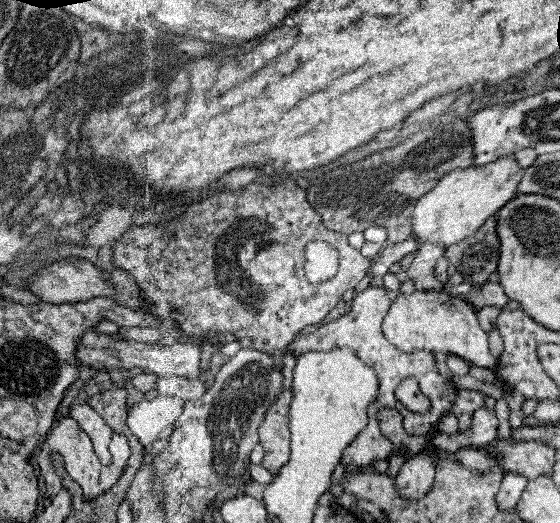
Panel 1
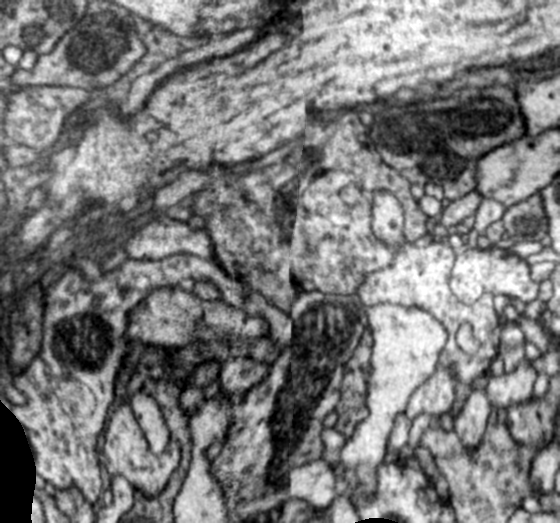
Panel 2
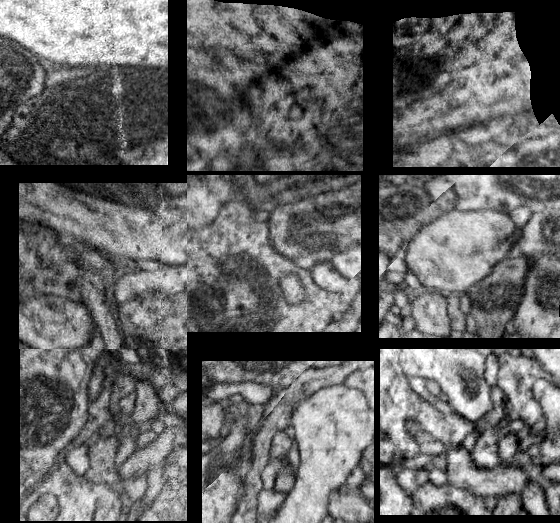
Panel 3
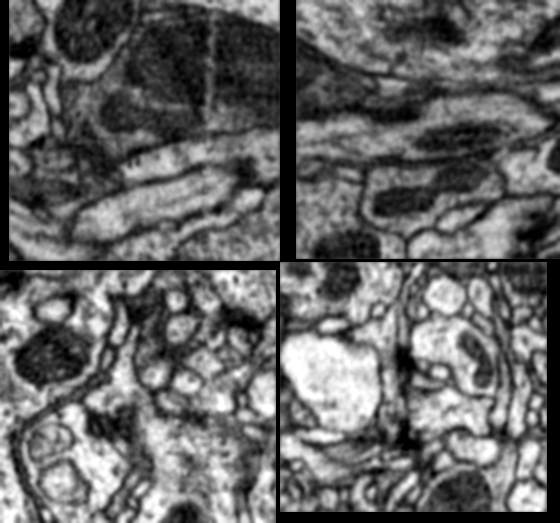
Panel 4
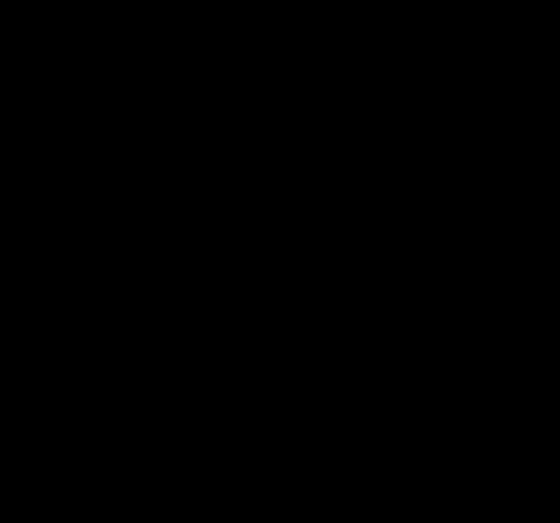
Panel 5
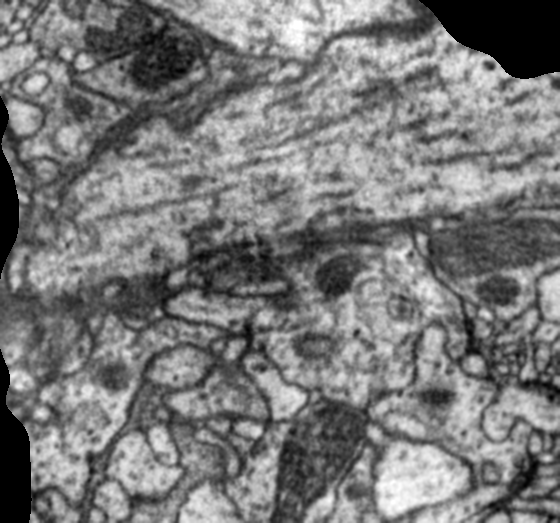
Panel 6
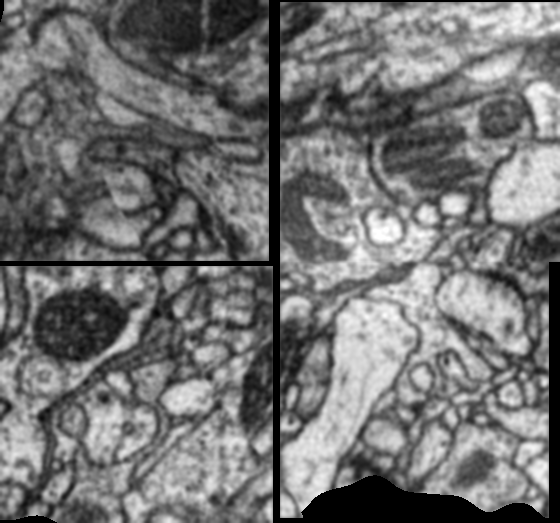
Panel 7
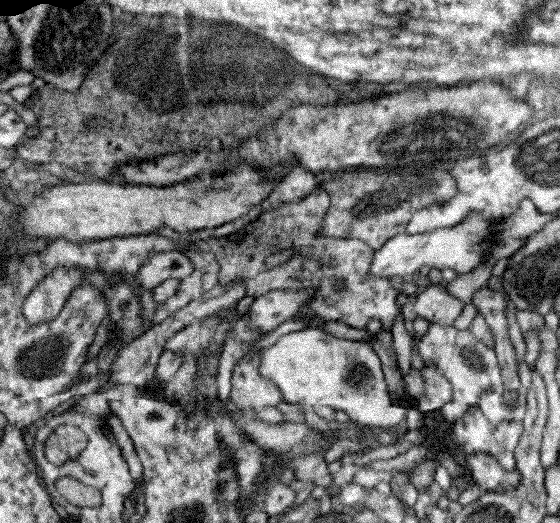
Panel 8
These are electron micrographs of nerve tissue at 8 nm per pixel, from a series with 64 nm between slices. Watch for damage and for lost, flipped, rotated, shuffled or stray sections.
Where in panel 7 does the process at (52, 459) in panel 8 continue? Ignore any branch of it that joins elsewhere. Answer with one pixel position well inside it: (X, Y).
(74, 422)

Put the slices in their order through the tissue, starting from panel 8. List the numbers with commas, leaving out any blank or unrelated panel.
8, 4, 3, 7, 1, 2, 6

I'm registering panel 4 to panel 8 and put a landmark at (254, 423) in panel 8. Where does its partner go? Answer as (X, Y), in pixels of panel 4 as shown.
(246, 433)

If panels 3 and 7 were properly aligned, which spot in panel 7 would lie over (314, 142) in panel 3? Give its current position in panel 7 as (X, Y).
(419, 32)

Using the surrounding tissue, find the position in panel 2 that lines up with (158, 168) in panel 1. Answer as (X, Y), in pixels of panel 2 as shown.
(226, 136)

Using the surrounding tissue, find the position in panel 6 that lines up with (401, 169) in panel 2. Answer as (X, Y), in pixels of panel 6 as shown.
(454, 290)

